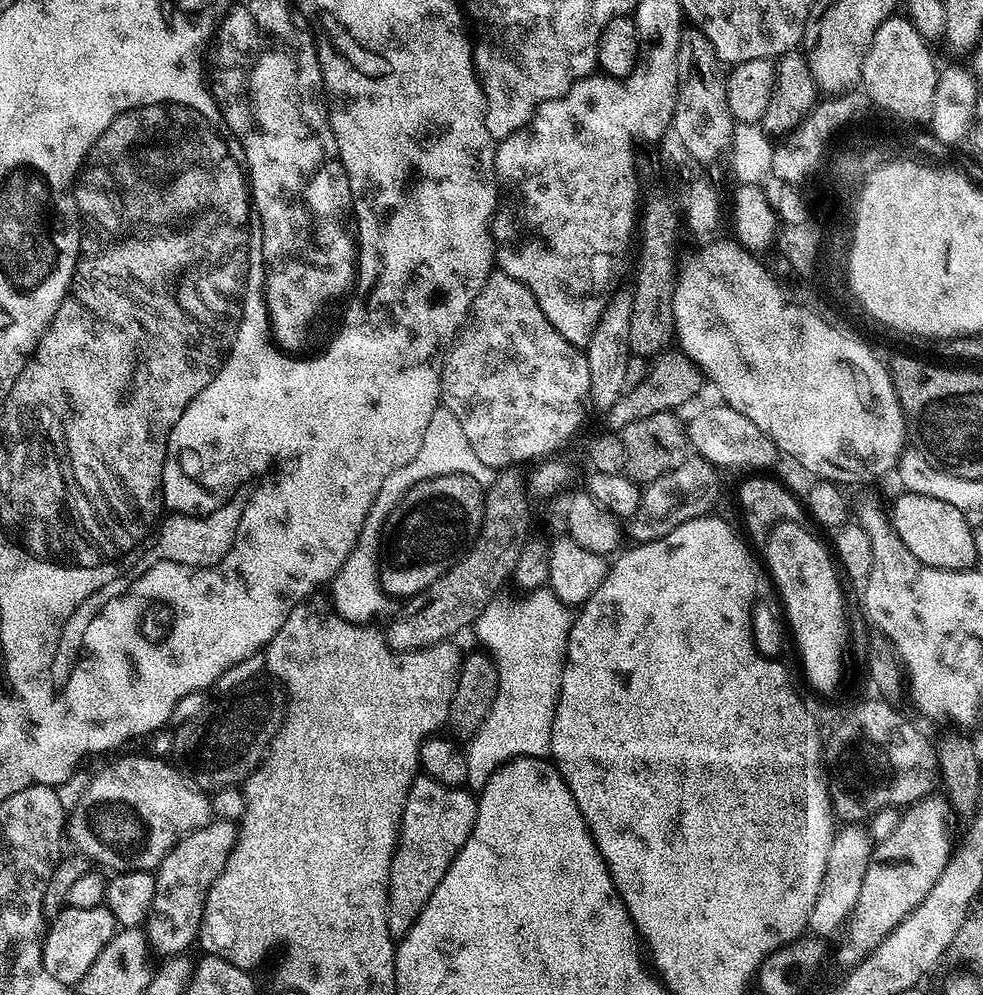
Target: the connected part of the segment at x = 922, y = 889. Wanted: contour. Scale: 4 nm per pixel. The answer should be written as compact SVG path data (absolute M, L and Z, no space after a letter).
M943 795L924 796L901 815L898 826L894 826L894 834L890 834L890 838L879 841L873 847L866 878L862 878L862 894L858 894L858 902L846 921L848 937L840 948L842 959L852 960L851 962L863 960L920 905L926 894L930 894L934 882L938 882L942 870L948 865L949 856L954 851L954 839L952 840L951 834L948 833L948 814L950 815L950 805Z

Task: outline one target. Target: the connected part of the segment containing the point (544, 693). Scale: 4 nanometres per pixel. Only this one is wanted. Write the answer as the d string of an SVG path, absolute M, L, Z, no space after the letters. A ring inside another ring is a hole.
M547 586L520 594L517 600L491 600L482 610L474 625L474 633L476 632L477 638L480 639L479 647L491 656L498 670L498 690L486 722L482 722L476 737L466 744L469 789L487 788L488 779L493 772L509 760L516 760L519 756L543 757L549 751L573 619L573 609L563 604Z

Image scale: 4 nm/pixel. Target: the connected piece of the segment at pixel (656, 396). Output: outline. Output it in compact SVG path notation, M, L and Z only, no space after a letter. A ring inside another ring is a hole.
M665 350L651 361L648 373L642 382L634 387L634 390L625 391L618 398L618 402L614 402L614 406L610 406L604 413L603 427L607 431L620 433L626 426L630 426L630 422L638 422L638 418L650 418L650 414L662 414L663 412L676 412L680 410L683 404L688 404L700 392L700 387L705 387L706 381L704 375L700 372L700 367L693 360L684 355L679 350Z

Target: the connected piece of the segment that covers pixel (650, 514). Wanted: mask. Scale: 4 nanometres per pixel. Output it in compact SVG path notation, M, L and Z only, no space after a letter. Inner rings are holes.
M689 458L682 462L682 466L662 474L662 478L647 485L640 497L638 510L630 521L633 541L645 544L657 540L686 522L697 520L699 516L709 515L715 509L712 507L720 496L719 475L721 476L721 473L709 460Z

